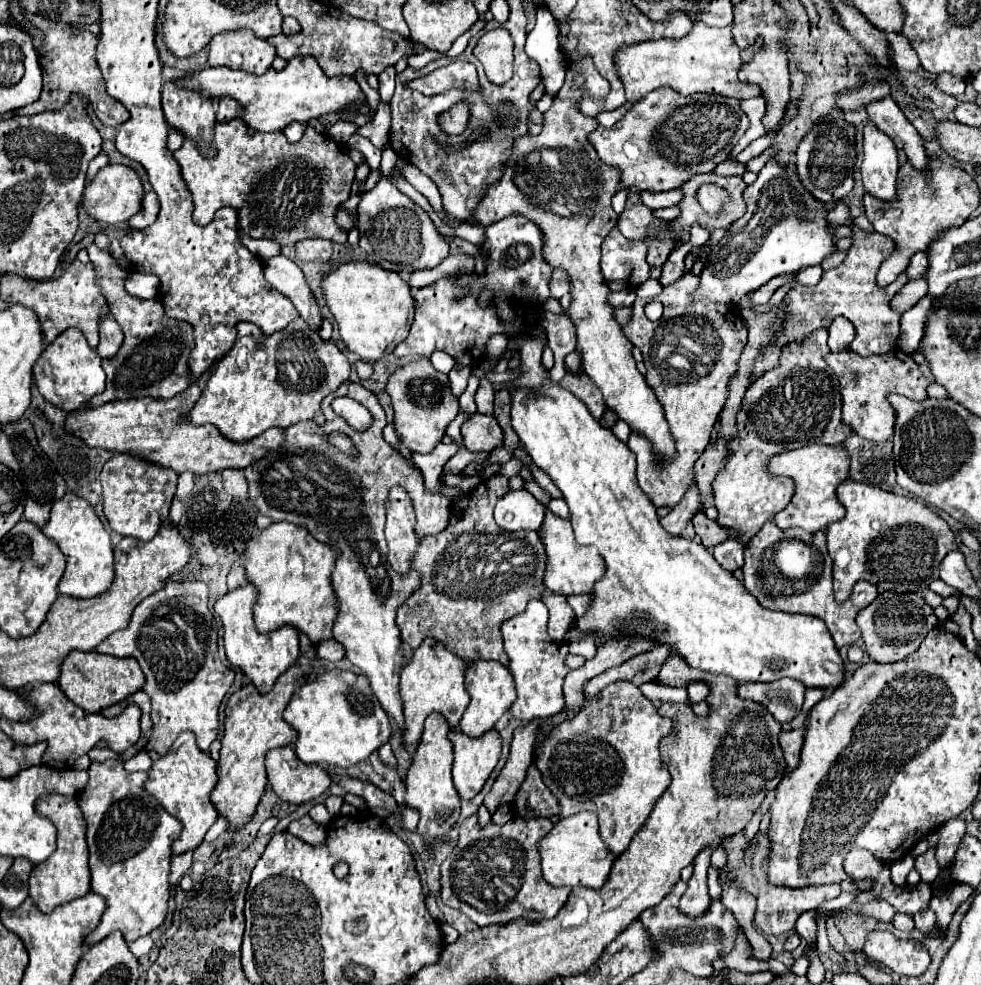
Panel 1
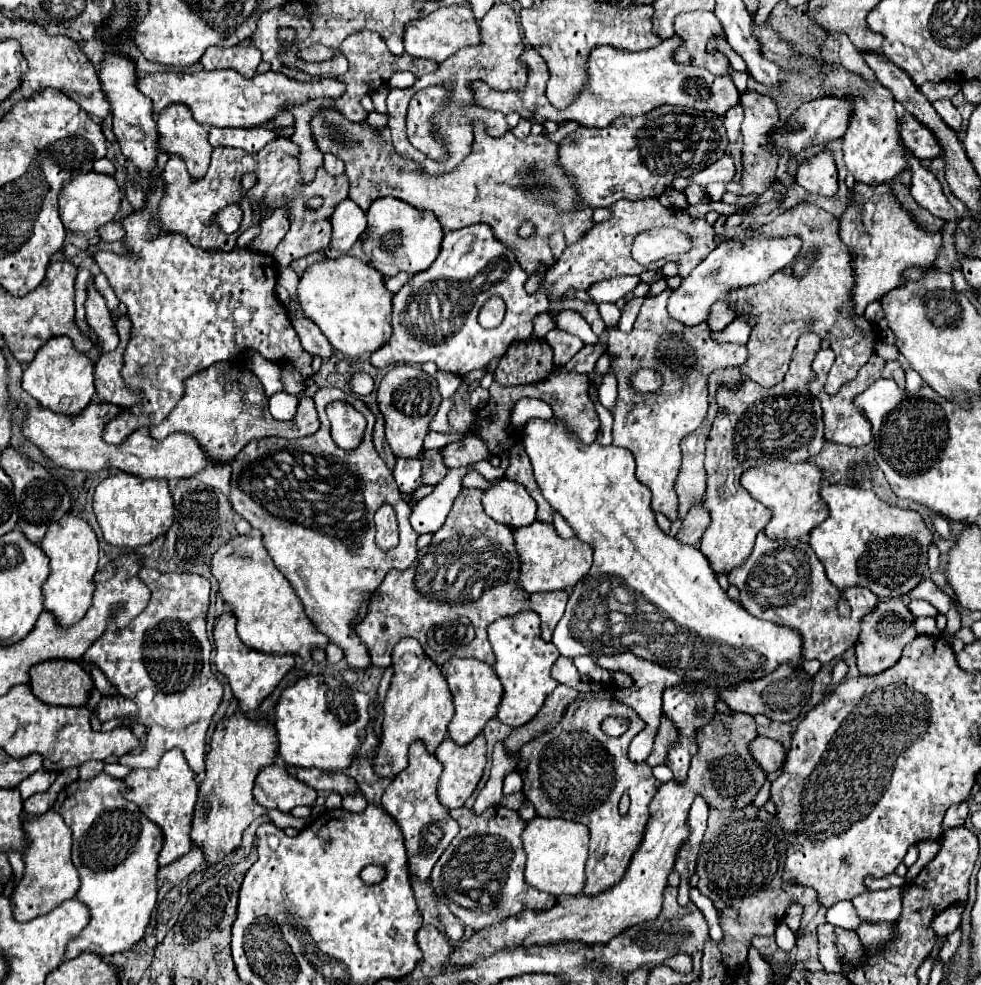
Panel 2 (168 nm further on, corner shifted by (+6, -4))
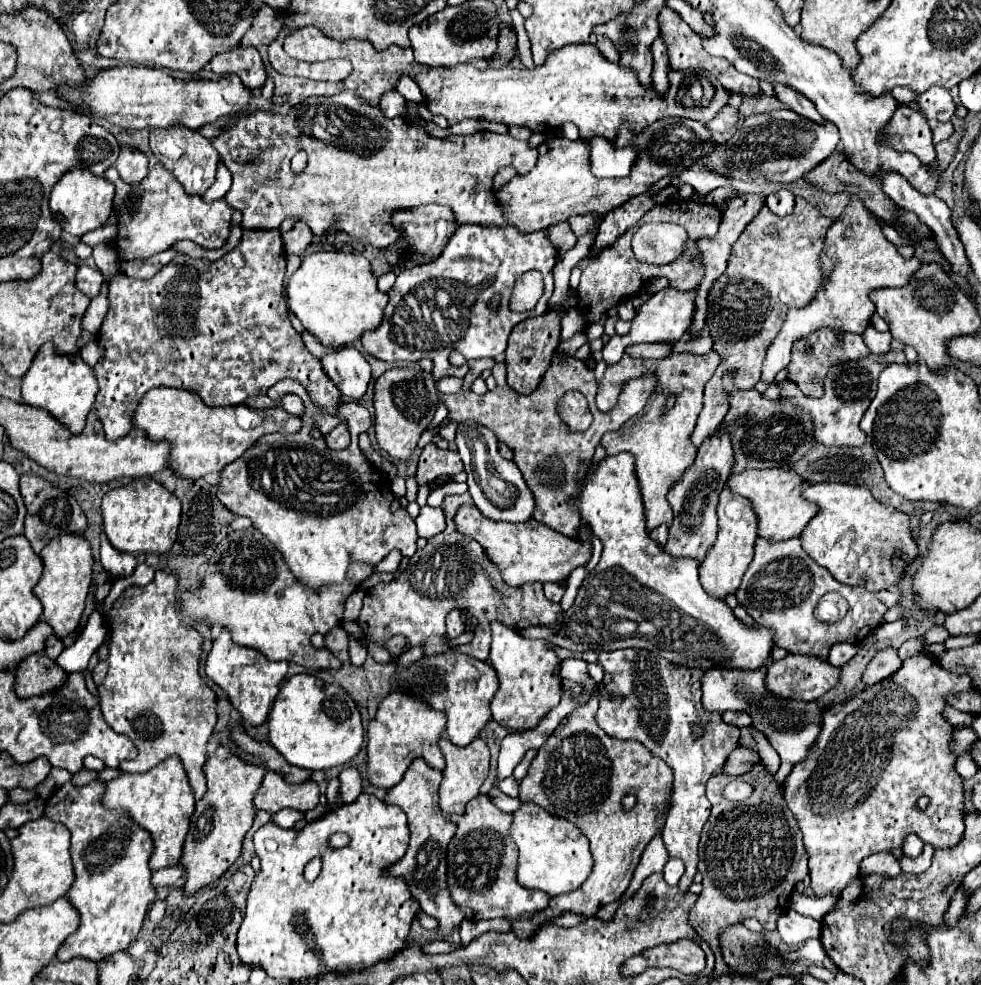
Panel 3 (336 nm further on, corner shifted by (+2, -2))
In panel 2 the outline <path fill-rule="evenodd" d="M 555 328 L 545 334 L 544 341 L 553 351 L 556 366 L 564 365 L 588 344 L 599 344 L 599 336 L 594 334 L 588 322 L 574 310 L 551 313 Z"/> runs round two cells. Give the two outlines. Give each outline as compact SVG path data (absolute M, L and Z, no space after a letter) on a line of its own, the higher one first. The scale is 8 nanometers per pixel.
M562 310L551 313L556 329L566 331L581 338L585 345L599 344L599 336L594 334L588 322L574 310Z
M556 329L545 334L544 341L553 351L553 362L556 366L564 365L585 346L585 342L566 331Z

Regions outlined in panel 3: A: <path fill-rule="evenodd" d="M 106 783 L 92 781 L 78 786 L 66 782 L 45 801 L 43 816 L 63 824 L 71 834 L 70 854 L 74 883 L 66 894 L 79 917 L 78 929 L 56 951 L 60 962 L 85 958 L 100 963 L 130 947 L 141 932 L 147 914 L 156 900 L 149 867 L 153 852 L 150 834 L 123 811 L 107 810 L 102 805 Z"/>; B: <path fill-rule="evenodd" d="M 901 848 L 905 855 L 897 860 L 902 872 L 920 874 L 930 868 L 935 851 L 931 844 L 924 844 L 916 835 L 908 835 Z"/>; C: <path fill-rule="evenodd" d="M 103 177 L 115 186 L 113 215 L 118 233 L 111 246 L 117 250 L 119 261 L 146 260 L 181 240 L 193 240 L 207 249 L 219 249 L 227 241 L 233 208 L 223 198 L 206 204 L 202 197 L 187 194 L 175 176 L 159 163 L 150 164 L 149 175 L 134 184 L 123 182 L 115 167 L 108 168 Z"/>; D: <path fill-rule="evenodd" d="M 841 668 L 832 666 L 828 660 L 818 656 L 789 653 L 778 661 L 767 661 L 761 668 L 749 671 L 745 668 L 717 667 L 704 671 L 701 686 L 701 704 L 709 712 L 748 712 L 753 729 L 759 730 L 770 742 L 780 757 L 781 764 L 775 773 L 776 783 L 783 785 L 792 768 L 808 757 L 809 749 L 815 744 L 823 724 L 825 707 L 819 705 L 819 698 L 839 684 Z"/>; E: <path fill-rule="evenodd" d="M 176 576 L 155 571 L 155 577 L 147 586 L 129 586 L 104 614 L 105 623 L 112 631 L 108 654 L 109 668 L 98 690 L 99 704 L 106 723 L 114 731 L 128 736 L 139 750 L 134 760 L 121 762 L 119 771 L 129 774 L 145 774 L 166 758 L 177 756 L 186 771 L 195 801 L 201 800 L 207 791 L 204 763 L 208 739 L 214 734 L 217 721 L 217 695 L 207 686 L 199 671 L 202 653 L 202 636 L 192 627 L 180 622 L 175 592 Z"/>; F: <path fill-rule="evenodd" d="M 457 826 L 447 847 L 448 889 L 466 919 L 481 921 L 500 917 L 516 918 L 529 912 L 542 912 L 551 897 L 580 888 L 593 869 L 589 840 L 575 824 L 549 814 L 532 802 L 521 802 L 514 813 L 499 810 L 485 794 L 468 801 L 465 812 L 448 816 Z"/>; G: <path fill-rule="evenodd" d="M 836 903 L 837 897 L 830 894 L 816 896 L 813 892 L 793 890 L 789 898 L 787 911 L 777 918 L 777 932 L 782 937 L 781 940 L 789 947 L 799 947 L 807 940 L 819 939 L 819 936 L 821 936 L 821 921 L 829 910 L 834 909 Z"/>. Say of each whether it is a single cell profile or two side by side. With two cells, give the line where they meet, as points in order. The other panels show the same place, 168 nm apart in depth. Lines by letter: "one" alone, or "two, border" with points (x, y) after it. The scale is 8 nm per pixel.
A: one
B: two, border (925, 844), (918, 855), (913, 857), (904, 855)
C: one
D: two, border (766, 664), (764, 685), (774, 694), (780, 695), (783, 698), (816, 701)
E: one
F: two, border (512, 814), (508, 833), (517, 851), (515, 879), (524, 887), (539, 889), (550, 897)
G: two, border (788, 908), (804, 914), (820, 921)

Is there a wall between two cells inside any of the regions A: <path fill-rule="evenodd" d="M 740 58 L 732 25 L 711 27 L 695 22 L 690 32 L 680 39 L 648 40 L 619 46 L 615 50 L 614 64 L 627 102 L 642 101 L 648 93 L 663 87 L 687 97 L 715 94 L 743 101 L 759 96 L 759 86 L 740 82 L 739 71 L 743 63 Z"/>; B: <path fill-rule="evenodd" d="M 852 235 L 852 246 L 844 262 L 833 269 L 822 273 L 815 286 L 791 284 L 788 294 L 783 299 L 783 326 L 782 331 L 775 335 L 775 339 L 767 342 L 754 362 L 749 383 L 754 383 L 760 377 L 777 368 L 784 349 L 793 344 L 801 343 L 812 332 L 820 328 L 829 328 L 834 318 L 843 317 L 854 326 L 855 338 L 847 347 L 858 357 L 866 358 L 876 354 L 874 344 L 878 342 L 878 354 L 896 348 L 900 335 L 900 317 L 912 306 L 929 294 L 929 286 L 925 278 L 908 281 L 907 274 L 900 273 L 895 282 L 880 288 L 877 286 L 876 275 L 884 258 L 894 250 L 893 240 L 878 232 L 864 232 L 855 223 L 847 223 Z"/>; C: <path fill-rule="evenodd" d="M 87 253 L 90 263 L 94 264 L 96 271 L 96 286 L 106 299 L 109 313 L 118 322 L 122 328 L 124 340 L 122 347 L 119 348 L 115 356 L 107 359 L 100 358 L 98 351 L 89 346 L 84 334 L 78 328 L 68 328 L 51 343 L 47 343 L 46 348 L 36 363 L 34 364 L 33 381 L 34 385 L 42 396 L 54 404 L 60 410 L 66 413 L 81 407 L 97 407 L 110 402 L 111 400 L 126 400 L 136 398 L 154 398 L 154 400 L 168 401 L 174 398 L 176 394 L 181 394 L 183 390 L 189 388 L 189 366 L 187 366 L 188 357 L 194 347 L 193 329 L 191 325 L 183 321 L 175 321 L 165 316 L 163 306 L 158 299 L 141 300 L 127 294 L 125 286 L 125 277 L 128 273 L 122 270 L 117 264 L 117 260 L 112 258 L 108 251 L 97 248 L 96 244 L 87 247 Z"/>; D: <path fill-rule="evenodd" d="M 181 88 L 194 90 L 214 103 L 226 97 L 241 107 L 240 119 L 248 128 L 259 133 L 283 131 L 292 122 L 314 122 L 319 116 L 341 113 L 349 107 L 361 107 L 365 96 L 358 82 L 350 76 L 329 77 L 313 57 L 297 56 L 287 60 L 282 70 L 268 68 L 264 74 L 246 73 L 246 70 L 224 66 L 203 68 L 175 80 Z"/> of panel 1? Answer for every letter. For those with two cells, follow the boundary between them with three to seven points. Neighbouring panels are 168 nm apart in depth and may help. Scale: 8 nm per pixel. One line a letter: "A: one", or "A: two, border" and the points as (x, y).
A: one
B: two, border (908, 281), (890, 301), (890, 305), (901, 314)
C: two, border (103, 359), (100, 363), (106, 377), (104, 388), (94, 395), (87, 405)
D: one

